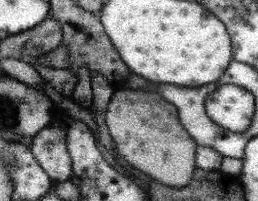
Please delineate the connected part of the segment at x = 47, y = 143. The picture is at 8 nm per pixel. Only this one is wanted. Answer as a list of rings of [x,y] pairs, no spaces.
[[[47,126],[37,132],[30,147],[41,169],[53,182],[62,183],[72,177],[72,160],[68,152],[63,132],[53,126]]]

